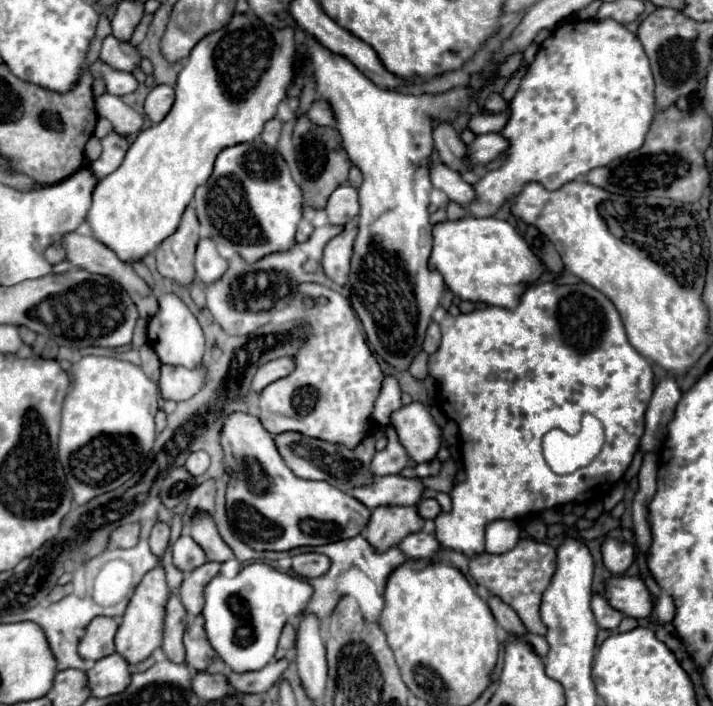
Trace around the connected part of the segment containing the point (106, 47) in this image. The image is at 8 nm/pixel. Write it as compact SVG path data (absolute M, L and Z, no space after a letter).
M108 35L102 41L100 61L116 71L132 71L134 65L140 63L140 53L130 43L122 43L114 35Z

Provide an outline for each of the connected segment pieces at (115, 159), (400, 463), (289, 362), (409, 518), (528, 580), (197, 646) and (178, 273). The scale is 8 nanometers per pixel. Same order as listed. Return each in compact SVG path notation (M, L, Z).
M114 131L108 133L106 137L102 137L100 143L102 143L102 155L96 161L92 161L92 169L98 179L102 179L102 177L110 175L114 169L118 169L130 147L128 139Z
M390 433L388 447L384 451L378 451L372 459L372 473L376 473L376 477L394 475L400 473L406 465L408 465L408 453L396 439L396 433Z
M280 357L280 359L268 361L256 371L256 377L252 379L250 389L254 393L260 393L266 385L270 385L272 381L278 381L280 377L286 377L292 369L294 369L294 359L292 357Z
M376 507L372 511L370 523L362 535L370 541L376 551L386 551L398 545L406 535L420 531L424 519L418 515L418 507Z
M520 539L514 549L500 555L484 551L470 559L470 573L476 579L476 583L480 583L492 595L508 603L518 613L524 627L534 635L546 635L546 625L540 619L540 603L542 603L542 593L550 585L554 569L556 569L554 547L534 539Z
M192 617L186 625L184 633L184 647L186 647L186 665L194 667L196 671L204 673L222 673L226 671L224 661L216 655L216 651L208 645L204 633L204 617Z
M188 207L182 215L178 231L172 237L164 239L154 251L160 275L174 279L184 287L188 287L196 279L194 253L200 237L198 231L200 231L200 223L196 219L196 213L192 207Z

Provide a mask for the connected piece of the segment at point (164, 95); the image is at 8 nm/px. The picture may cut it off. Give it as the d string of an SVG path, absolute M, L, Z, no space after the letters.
M158 85L146 97L144 111L152 119L152 123L160 123L168 115L172 103L174 103L174 87L170 87L170 85Z

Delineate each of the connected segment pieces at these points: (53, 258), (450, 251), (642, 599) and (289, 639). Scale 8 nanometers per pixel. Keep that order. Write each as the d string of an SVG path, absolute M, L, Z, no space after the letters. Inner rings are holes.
M56 243L56 245L50 245L46 251L44 251L44 259L50 263L50 265L56 265L56 263L60 263L60 261L64 261L64 257L66 257L66 253L64 253L64 249Z
M464 217L460 221L444 221L434 225L434 249L430 267L440 271L454 295L464 301L488 303L514 309L520 293L528 289L542 273L544 265L516 233L516 229L496 217Z
M612 577L608 583L608 601L628 617L644 619L652 615L652 593L640 577Z
M288 623L280 635L280 641L278 641L278 651L276 651L276 659L282 659L286 657L288 649L294 647L294 641L296 641L296 629Z

